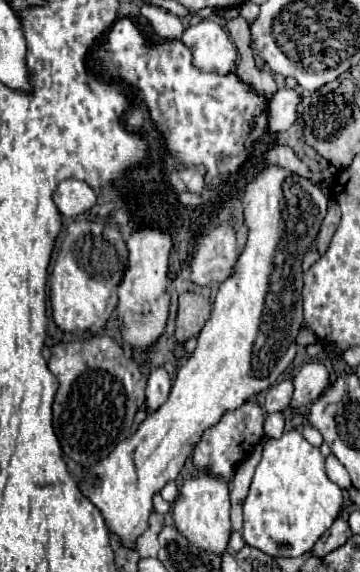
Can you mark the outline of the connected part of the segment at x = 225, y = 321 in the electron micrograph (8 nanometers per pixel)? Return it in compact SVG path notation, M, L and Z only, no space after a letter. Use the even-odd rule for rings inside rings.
M270 164L246 186L242 206L244 220L248 226L246 246L236 260L232 276L228 276L220 284L212 302L212 316L200 330L196 350L176 372L166 404L160 406L156 412L148 414L136 434L120 442L108 458L90 466L84 472L84 480L80 482L82 494L102 512L108 530L116 534L126 548L134 548L138 536L144 534L144 530L148 528L148 516L154 510L154 492L160 492L166 482L176 480L202 432L214 426L226 410L234 410L242 406L242 402L270 388L296 356L296 336L304 320L302 258L318 236L320 224L326 216L328 198L308 178Z

